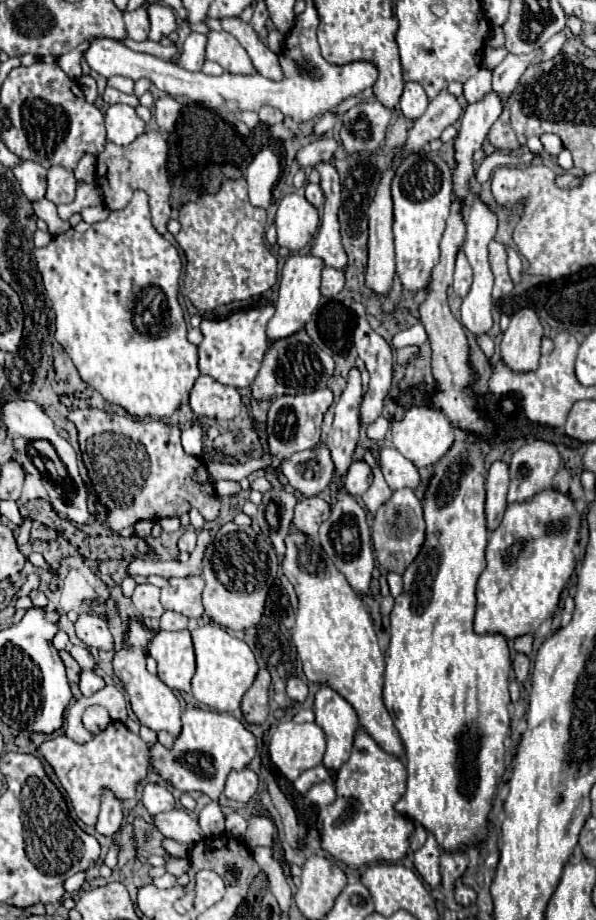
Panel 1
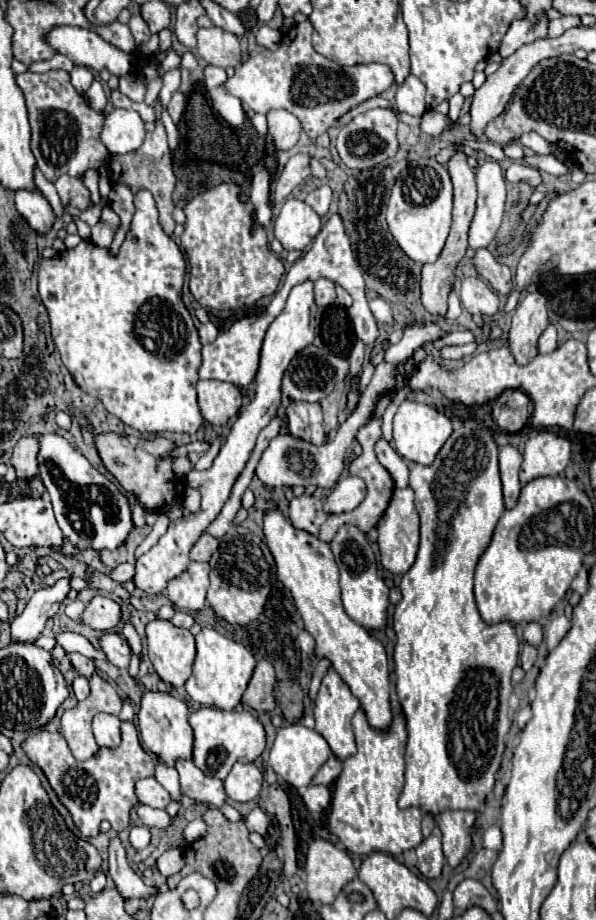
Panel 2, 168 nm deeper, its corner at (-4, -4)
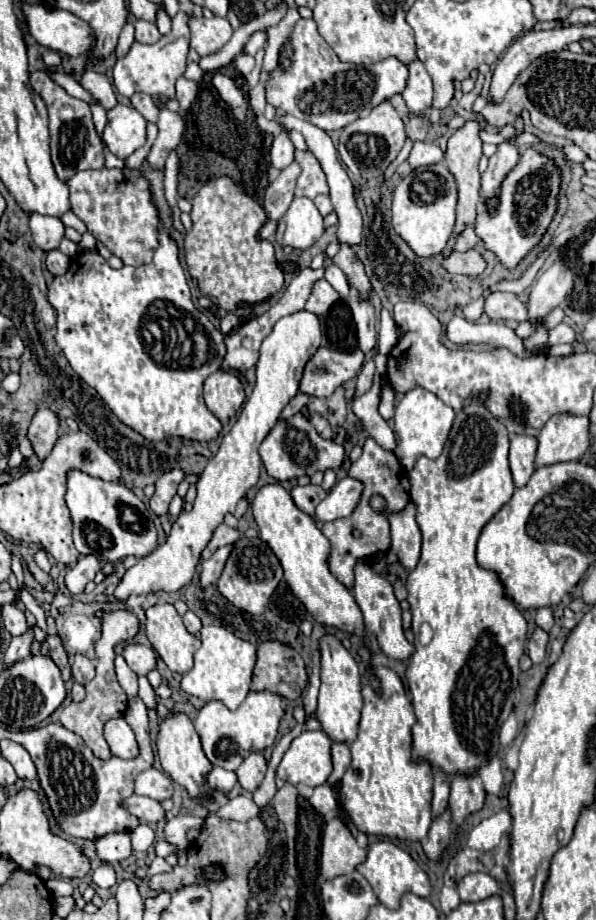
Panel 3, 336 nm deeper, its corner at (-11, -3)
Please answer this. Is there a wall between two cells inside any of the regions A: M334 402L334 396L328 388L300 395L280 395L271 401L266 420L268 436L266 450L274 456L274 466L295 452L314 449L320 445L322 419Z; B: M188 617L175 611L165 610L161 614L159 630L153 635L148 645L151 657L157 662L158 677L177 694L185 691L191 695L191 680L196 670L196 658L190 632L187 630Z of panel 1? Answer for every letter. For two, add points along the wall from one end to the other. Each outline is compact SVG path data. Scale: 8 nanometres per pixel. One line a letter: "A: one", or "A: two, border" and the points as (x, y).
A: one
B: two, border (160, 628), (167, 630), (186, 629)

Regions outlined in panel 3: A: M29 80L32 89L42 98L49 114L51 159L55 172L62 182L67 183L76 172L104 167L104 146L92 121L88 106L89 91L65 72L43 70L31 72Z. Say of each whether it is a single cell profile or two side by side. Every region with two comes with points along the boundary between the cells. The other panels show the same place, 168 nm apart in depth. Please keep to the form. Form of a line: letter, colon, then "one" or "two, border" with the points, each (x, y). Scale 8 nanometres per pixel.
A: two, border (50, 70), (50, 76), (68, 94), (88, 102)

